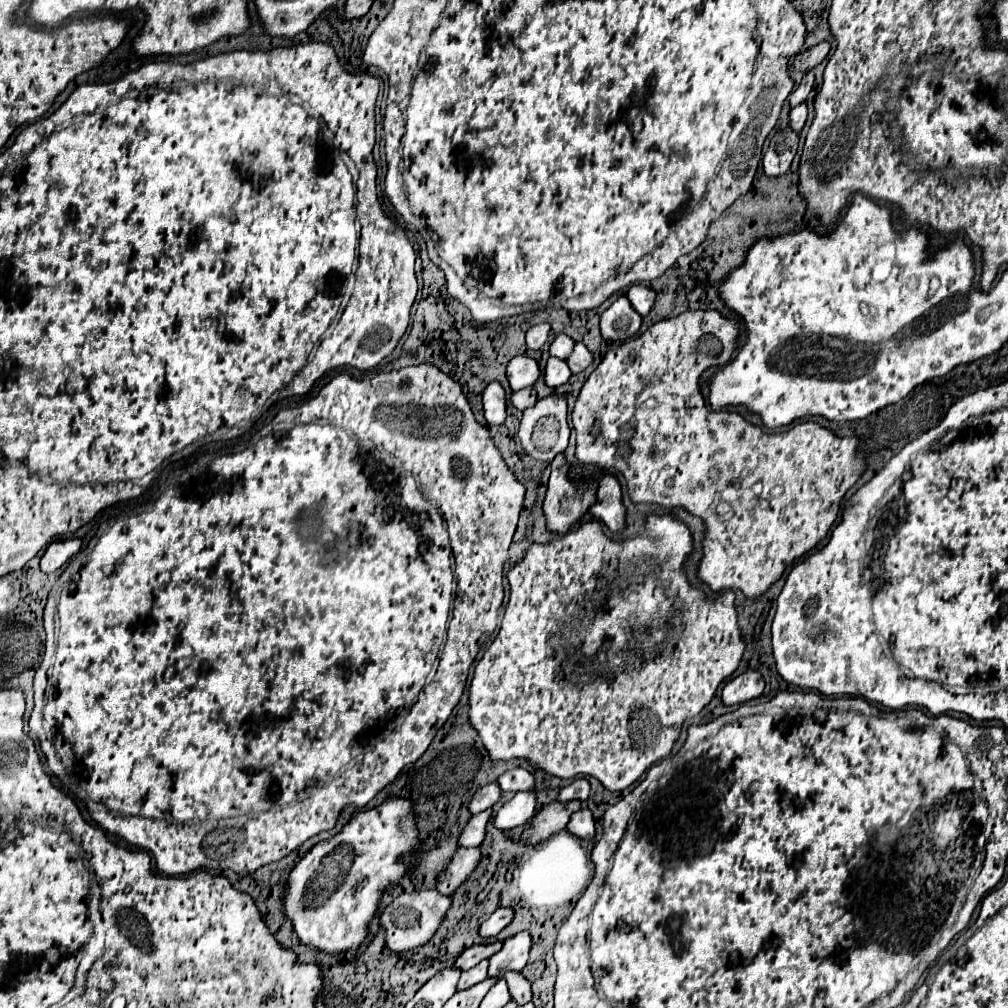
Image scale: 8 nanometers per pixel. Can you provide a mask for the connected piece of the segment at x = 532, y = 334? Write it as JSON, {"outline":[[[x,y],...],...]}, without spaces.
{"outline":[[[543,322],[543,324],[537,324],[537,326],[529,328],[529,332],[527,332],[527,346],[531,350],[541,350],[543,344],[549,340],[549,334],[551,334],[549,322]]]}

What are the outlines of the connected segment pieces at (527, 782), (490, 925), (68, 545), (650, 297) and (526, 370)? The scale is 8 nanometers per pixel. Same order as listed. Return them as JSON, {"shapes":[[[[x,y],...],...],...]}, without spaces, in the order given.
{"shapes":[[[[513,768],[497,778],[497,784],[503,792],[521,792],[521,790],[531,790],[535,786],[535,778],[529,770],[523,768]]],[[[501,906],[501,908],[497,908],[497,910],[481,924],[479,934],[485,936],[485,938],[497,936],[507,924],[511,924],[513,916],[515,916],[515,910],[513,910],[511,906]]],[[[61,538],[53,540],[45,554],[41,556],[41,570],[43,572],[55,572],[59,570],[71,556],[77,554],[82,547],[82,540],[79,538]]],[[[633,284],[629,286],[627,290],[627,296],[629,296],[629,302],[633,308],[637,308],[637,312],[641,316],[647,316],[655,304],[655,296],[657,292],[649,286],[643,286],[643,284]]],[[[515,356],[507,366],[507,380],[511,384],[511,390],[521,390],[527,386],[533,386],[541,376],[539,362],[527,356]]]]}

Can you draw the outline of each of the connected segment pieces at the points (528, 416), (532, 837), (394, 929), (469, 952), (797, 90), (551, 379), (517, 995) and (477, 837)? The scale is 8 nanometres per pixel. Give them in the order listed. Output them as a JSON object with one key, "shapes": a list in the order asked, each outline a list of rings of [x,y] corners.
{"shapes":[[[[549,396],[527,408],[521,418],[519,438],[523,452],[535,460],[551,462],[567,448],[567,402],[563,396]]],[[[551,802],[549,806],[545,806],[535,818],[533,818],[533,824],[529,828],[523,826],[515,832],[509,832],[509,836],[513,834],[515,840],[523,840],[527,844],[537,844],[541,840],[547,840],[551,834],[557,834],[561,830],[567,828],[569,824],[569,818],[573,812],[577,812],[583,804],[581,802]]],[[[421,890],[397,896],[393,904],[387,906],[379,916],[381,926],[387,930],[387,948],[393,952],[405,952],[425,946],[439,930],[449,908],[451,908],[451,898],[441,896],[437,890]]],[[[495,940],[495,942],[491,942],[491,944],[475,944],[475,946],[467,948],[467,950],[455,960],[453,966],[461,968],[461,970],[469,970],[469,968],[473,968],[477,962],[481,962],[481,960],[485,960],[485,958],[491,958],[491,956],[501,948],[501,944],[503,944],[501,940]]],[[[807,72],[807,74],[801,78],[801,82],[793,88],[793,92],[791,92],[791,96],[789,96],[789,106],[791,106],[791,108],[795,108],[797,104],[801,104],[801,102],[807,100],[807,96],[809,96],[809,92],[811,92],[811,88],[813,88],[813,82],[815,82],[813,72]]],[[[559,358],[547,360],[547,366],[545,366],[545,384],[547,386],[557,388],[557,386],[569,382],[569,378],[571,378],[571,370],[565,360],[559,360]]],[[[517,970],[505,972],[505,980],[509,984],[509,992],[517,1004],[527,1004],[531,1000],[531,982]]],[[[485,810],[485,812],[479,812],[475,814],[469,824],[465,826],[461,838],[459,838],[459,846],[481,846],[481,842],[485,840],[485,826],[487,826],[487,820],[491,818],[491,810]]]]}

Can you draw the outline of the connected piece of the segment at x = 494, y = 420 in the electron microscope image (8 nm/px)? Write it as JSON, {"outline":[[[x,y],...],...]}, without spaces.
{"outline":[[[491,382],[483,392],[483,410],[489,424],[503,424],[507,418],[507,396],[499,382]]]}

